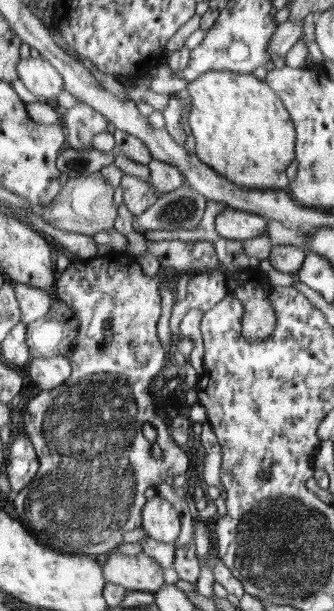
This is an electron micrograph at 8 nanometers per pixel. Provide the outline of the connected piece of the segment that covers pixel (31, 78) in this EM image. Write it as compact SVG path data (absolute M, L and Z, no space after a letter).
M31 56L24 59L16 67L20 81L31 91L39 101L56 99L63 90L63 75L56 70L50 61Z

